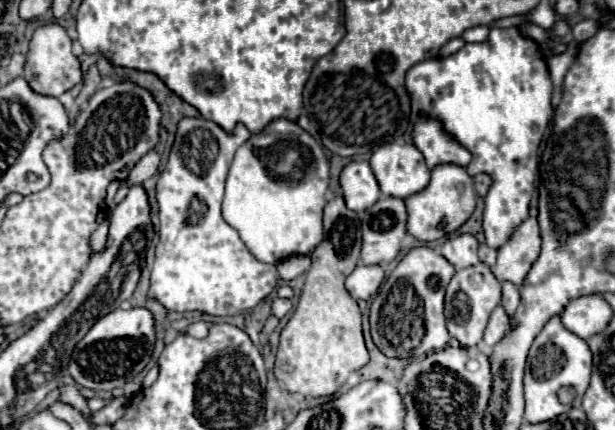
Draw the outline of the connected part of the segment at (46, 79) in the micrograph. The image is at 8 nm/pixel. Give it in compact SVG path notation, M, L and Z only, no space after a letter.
M44 24L34 32L34 36L30 40L30 50L28 50L28 56L26 56L24 80L30 84L30 88L36 94L54 96L54 98L60 98L64 92L68 92L72 86L76 86L82 80L80 62L74 56L70 36L66 34L66 30L62 26Z

